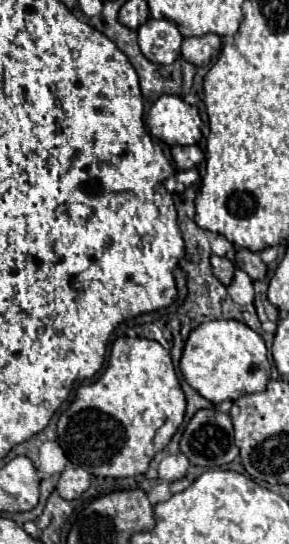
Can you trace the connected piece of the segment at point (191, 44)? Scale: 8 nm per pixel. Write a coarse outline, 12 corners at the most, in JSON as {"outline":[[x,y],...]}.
{"outline":[[185,37],[181,57],[197,67],[211,65],[221,37]]}

